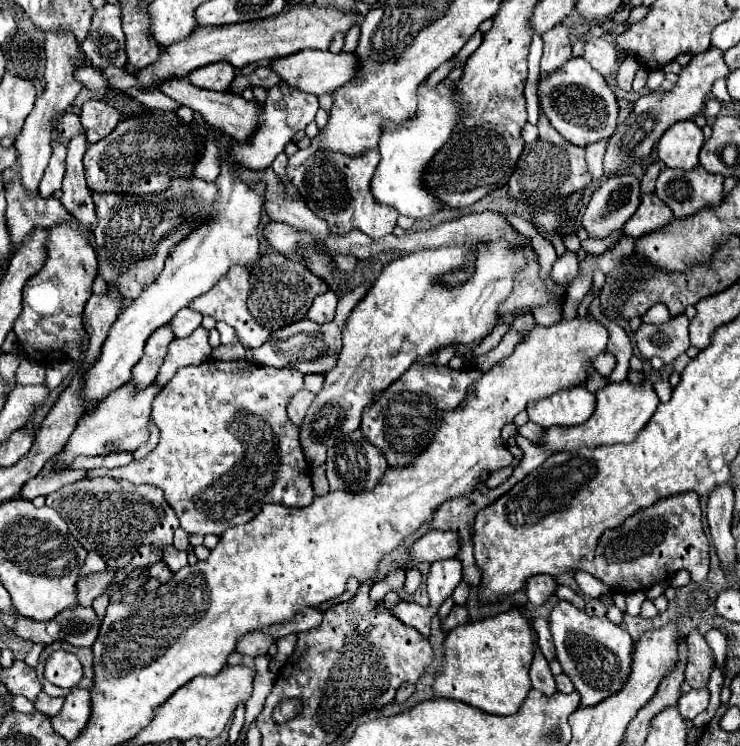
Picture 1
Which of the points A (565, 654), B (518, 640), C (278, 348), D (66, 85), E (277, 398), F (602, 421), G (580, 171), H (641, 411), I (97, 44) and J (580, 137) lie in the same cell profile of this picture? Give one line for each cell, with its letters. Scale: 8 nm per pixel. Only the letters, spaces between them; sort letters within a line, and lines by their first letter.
A
B
C
D
E
F H
G
I
J

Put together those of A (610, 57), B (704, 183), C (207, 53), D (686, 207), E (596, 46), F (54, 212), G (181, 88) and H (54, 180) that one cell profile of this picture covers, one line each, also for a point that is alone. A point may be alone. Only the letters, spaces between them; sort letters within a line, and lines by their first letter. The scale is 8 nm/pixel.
A E
B D
C
F
G
H

